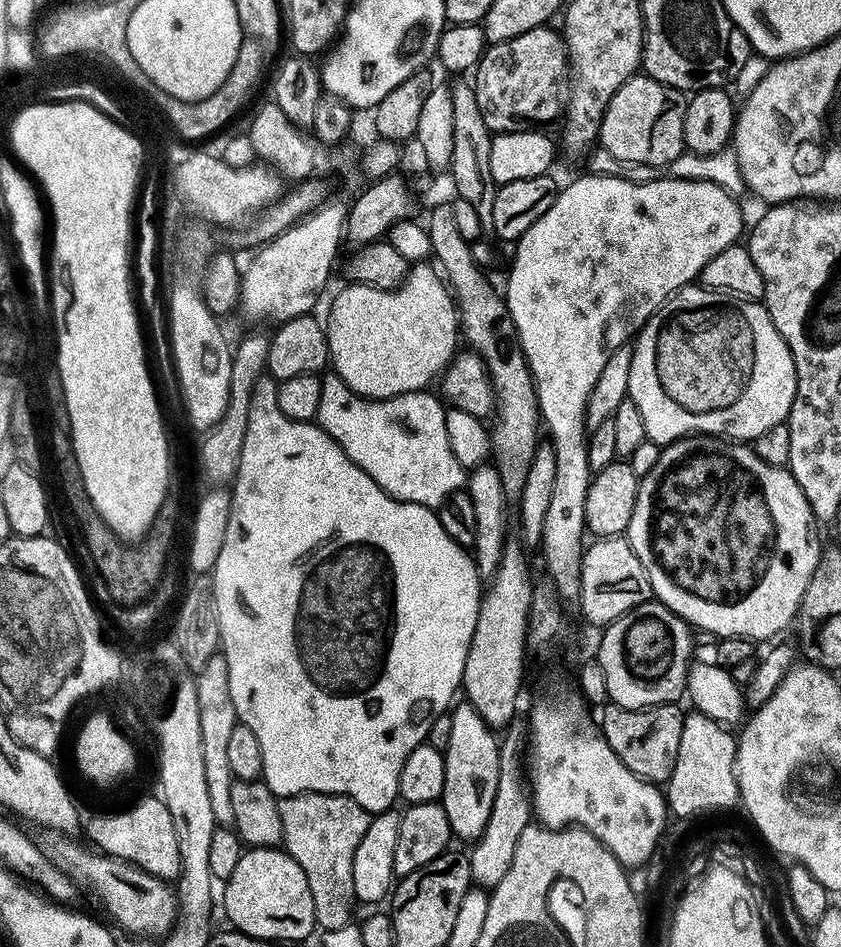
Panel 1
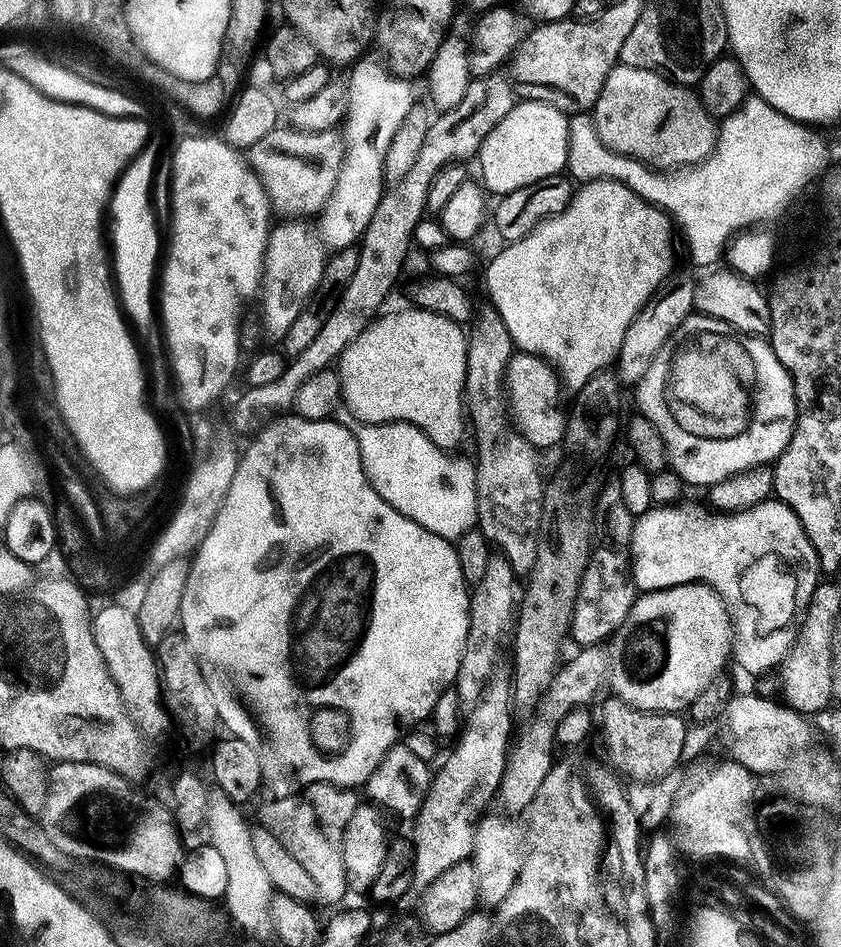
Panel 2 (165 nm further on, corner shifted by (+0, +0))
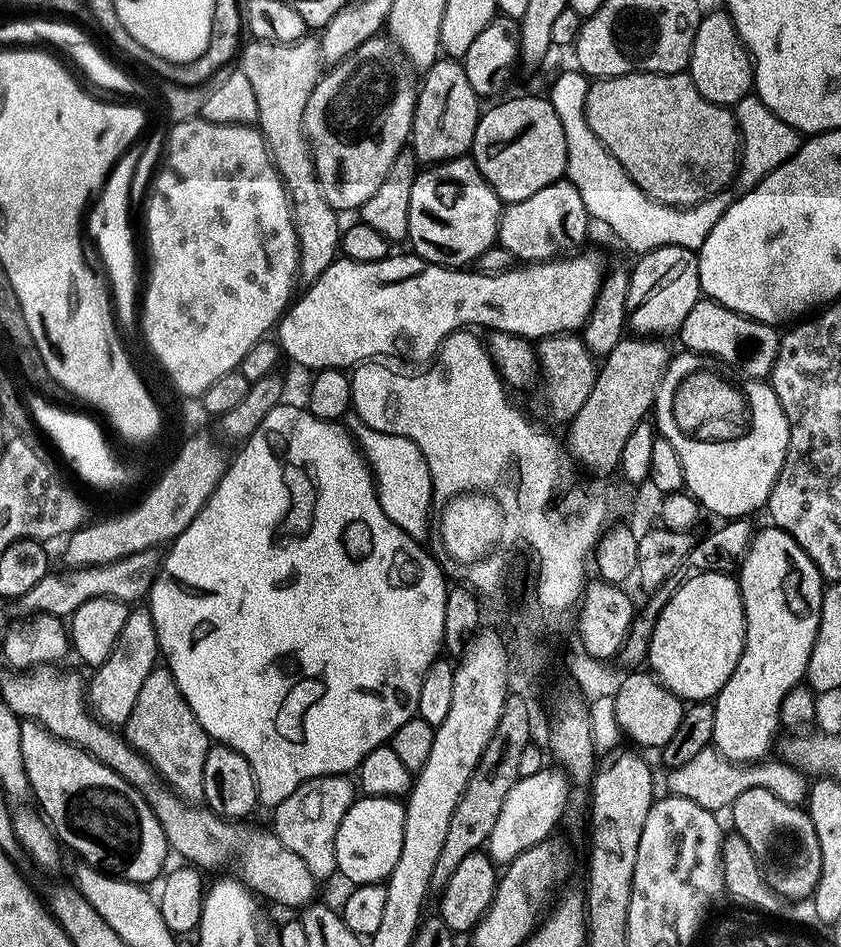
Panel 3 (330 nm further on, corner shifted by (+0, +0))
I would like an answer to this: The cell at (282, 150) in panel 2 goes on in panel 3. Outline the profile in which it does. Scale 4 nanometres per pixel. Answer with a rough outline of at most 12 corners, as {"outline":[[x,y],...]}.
{"outline":[[378,34],[318,78],[303,128],[357,211],[411,137],[418,74]]}

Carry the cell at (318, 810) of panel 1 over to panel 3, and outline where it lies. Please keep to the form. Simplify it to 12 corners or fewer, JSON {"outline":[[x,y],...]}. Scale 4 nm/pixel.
{"outline":[[316,776],[271,827],[310,874],[336,876],[338,826],[358,792]]}

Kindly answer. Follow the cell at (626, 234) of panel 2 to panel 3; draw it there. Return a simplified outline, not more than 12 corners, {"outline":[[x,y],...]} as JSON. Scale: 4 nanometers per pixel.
{"outline":[[596,252],[493,276],[337,258],[280,317],[304,368],[586,324]]}

